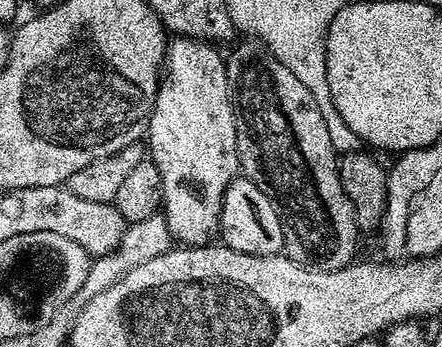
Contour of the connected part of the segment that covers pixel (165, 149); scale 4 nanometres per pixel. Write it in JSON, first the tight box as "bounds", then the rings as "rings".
{"bounds":[147,36,239,247],"rings":[[[174,36],[168,42],[165,50],[165,64],[163,72],[159,77],[157,87],[157,98],[153,104],[153,113],[149,116],[149,127],[147,130],[147,149],[151,154],[151,160],[159,167],[159,179],[163,179],[163,191],[161,192],[161,203],[163,216],[167,227],[171,231],[174,242],[185,247],[196,247],[206,244],[209,237],[218,232],[221,223],[221,204],[227,187],[233,182],[234,177],[239,173],[239,162],[237,159],[237,132],[235,131],[235,115],[233,114],[233,99],[229,92],[229,80],[227,79],[227,61],[224,56],[217,54],[218,46],[208,41],[196,41],[194,37]]]}

